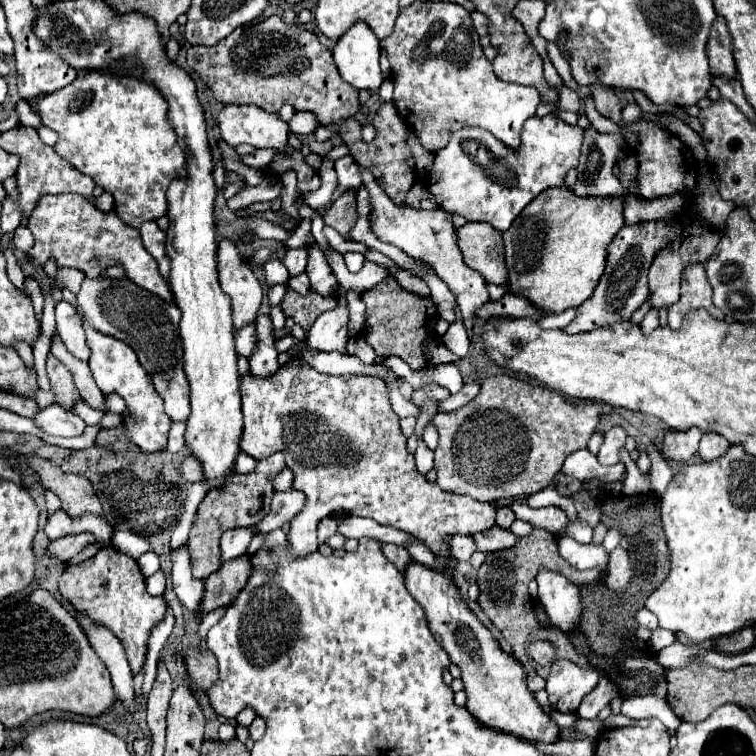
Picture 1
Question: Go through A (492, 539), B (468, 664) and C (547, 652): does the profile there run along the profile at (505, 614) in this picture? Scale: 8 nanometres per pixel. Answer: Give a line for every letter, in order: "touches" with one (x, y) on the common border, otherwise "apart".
A: touches (503, 548)
B: touches (521, 663)
C: touches (530, 655)

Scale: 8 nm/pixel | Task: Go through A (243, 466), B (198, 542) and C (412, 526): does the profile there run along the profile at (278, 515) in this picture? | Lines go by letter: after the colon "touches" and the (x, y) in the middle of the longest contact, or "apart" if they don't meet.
A: apart
B: touches (269, 508)
C: touches (304, 503)

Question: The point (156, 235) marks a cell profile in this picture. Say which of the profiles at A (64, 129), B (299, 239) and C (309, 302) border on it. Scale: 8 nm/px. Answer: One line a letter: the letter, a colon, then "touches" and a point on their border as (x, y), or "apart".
A: touches (147, 222)
B: apart
C: apart

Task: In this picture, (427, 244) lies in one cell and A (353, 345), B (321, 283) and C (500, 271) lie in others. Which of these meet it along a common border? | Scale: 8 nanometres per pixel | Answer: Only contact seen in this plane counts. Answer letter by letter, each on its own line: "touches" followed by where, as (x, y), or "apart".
A: apart
B: apart
C: touches (470, 266)

